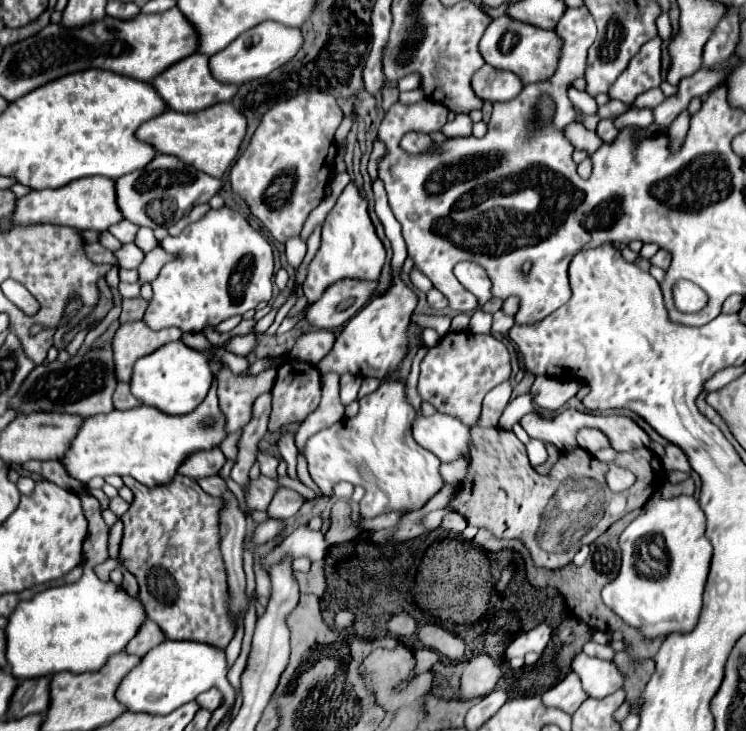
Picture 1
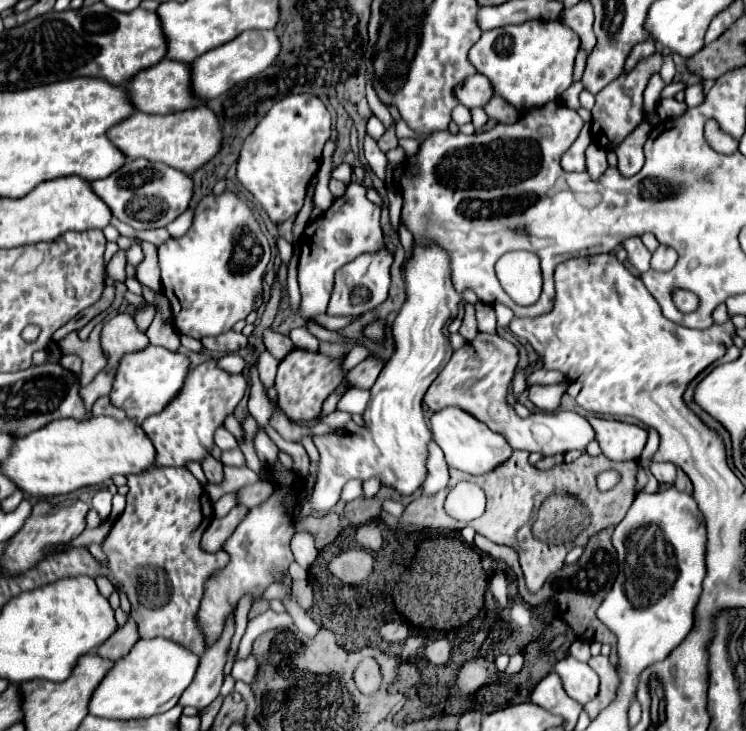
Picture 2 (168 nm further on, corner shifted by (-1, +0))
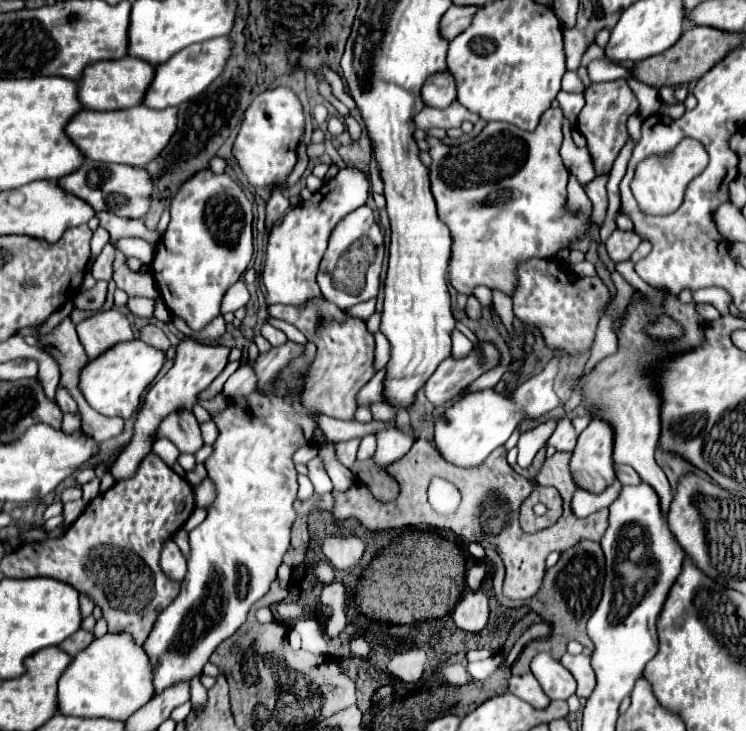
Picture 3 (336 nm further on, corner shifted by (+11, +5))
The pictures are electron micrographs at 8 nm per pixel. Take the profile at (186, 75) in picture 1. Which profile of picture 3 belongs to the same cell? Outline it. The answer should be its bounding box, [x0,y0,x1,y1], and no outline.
[78,56,154,110]

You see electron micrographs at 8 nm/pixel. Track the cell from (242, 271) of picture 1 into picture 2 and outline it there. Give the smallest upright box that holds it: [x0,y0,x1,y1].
[158,191,270,339]

